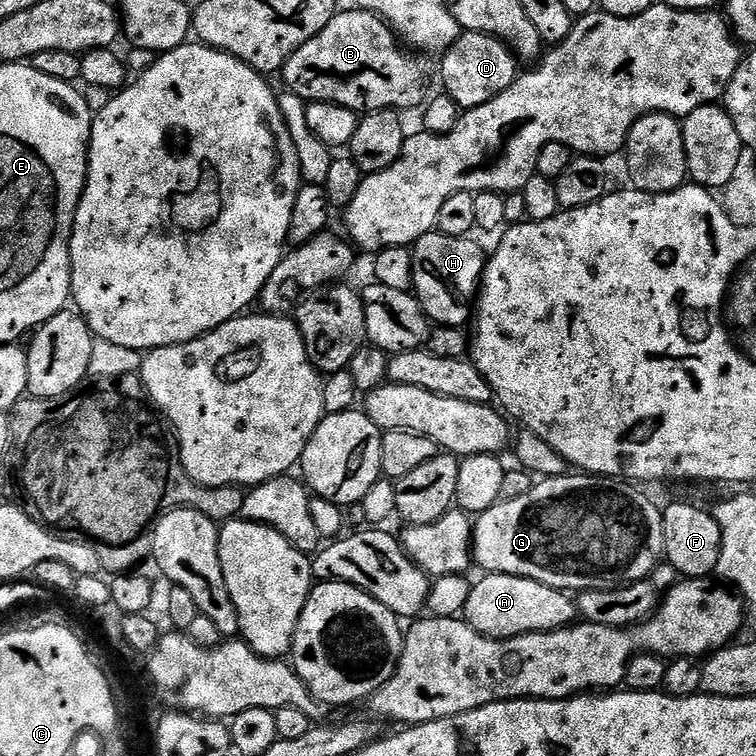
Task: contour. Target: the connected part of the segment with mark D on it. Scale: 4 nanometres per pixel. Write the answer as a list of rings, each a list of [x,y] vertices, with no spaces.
[[[461,31],[460,36],[443,53],[440,64],[440,80],[444,83],[443,91],[462,110],[477,108],[490,102],[502,90],[511,88],[518,75],[518,61],[511,48],[495,36],[481,32]]]

